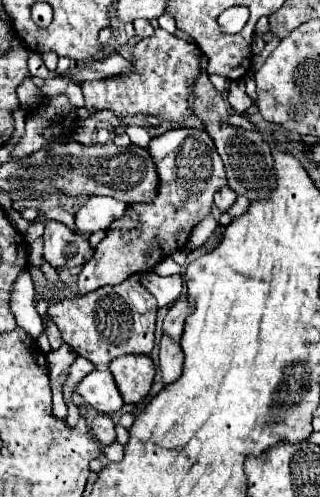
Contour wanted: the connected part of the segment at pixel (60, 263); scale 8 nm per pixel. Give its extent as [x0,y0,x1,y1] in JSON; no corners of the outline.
[43,220,93,268]

